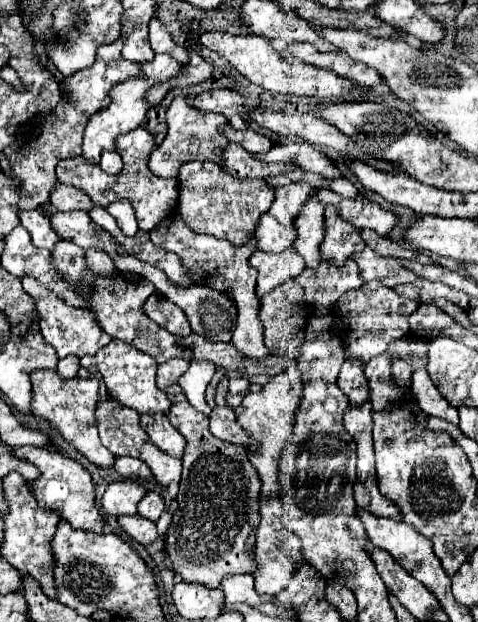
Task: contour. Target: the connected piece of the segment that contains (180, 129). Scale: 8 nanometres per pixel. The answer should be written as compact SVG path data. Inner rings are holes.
M174 97L170 105L170 115L166 113L168 121L168 135L164 141L154 149L150 155L150 171L158 177L176 177L178 167L184 161L212 161L222 165L222 153L230 145L230 141L220 133L220 127L226 125L226 117L220 117L218 113L202 113L200 109L194 109L186 97Z

